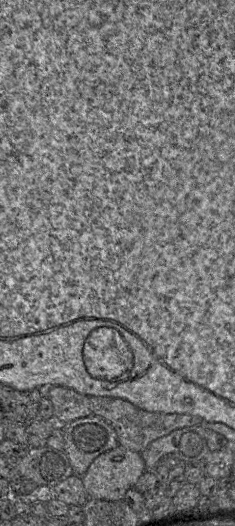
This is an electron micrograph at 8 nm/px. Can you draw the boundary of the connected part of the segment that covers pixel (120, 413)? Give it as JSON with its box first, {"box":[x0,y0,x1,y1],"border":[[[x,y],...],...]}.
{"box":[89,396,203,453],"border":[[[91,396],[89,397],[89,400],[91,402],[92,414],[103,418],[114,428],[119,445],[139,453],[152,441],[163,437],[176,429],[198,426],[203,422],[201,418],[190,414],[146,411],[121,398]]]}

